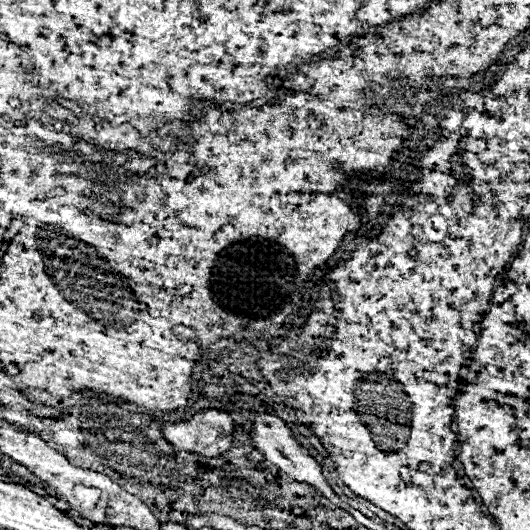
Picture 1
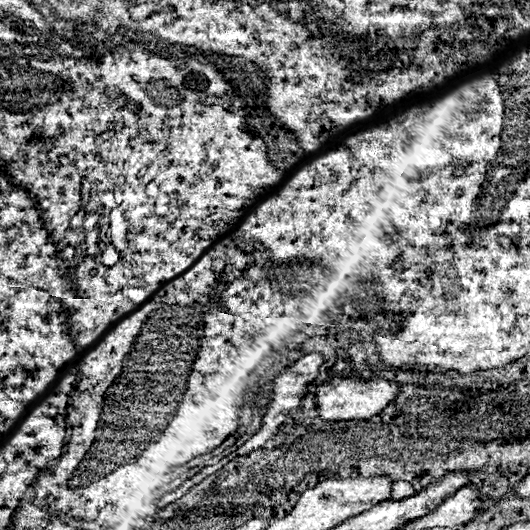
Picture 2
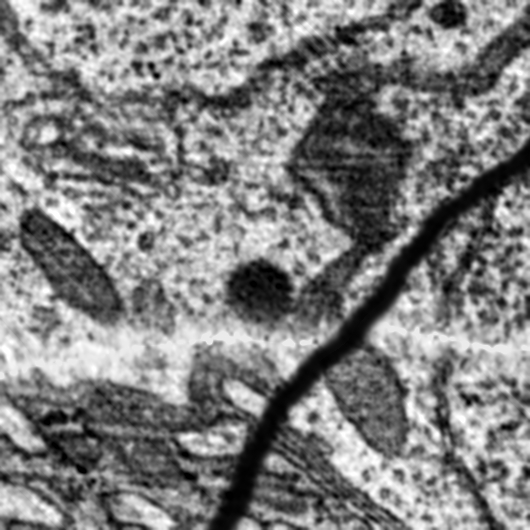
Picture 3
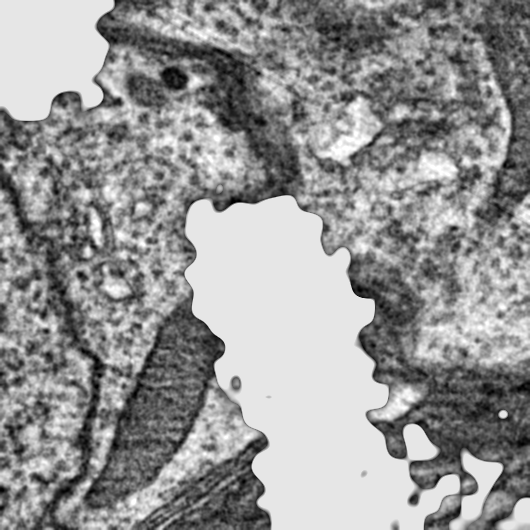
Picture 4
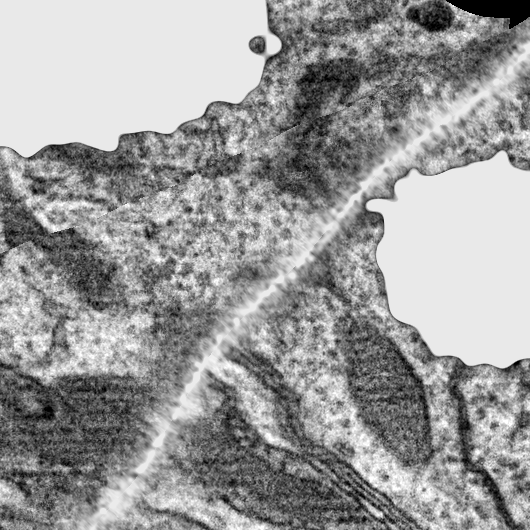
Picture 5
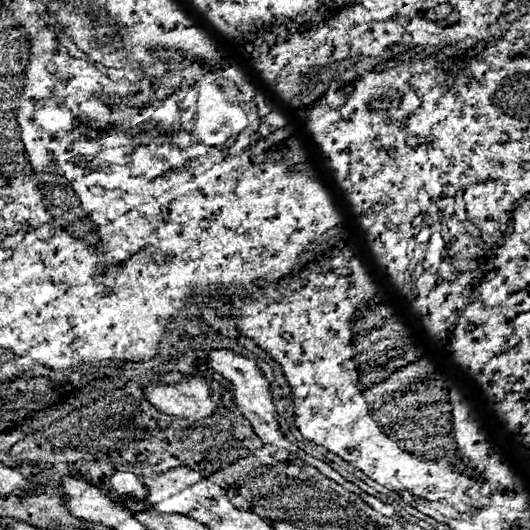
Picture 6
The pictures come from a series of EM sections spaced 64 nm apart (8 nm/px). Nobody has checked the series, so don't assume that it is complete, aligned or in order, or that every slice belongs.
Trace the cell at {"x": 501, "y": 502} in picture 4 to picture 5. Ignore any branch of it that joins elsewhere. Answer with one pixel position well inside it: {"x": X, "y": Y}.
{"x": 142, "y": 521}

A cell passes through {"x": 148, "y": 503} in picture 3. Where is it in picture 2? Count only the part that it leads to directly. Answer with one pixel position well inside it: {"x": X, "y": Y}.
{"x": 401, "y": 489}

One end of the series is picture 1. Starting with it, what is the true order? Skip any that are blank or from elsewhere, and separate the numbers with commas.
1, 3, 5, 6, 2, 4

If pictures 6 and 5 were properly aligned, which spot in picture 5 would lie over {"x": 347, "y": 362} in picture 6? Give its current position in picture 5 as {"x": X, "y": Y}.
{"x": 336, "y": 369}

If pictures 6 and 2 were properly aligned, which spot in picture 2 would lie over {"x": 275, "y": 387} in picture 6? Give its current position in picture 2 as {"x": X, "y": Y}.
{"x": 250, "y": 394}

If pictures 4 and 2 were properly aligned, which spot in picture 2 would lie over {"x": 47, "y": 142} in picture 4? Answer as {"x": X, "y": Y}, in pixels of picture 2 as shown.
{"x": 71, "y": 147}

